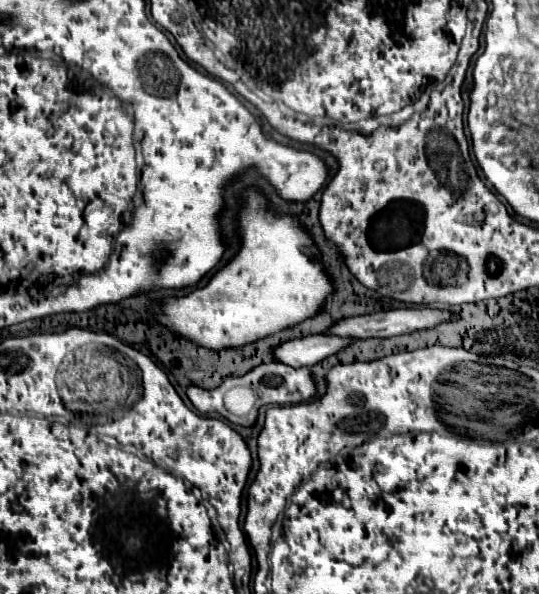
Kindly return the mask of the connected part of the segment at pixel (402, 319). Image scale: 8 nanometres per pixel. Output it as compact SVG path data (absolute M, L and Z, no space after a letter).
M389 309L363 317L349 317L339 321L329 329L339 337L355 337L355 339L387 339L395 335L405 335L421 329L433 329L441 323L447 323L455 317L455 313L445 309Z

